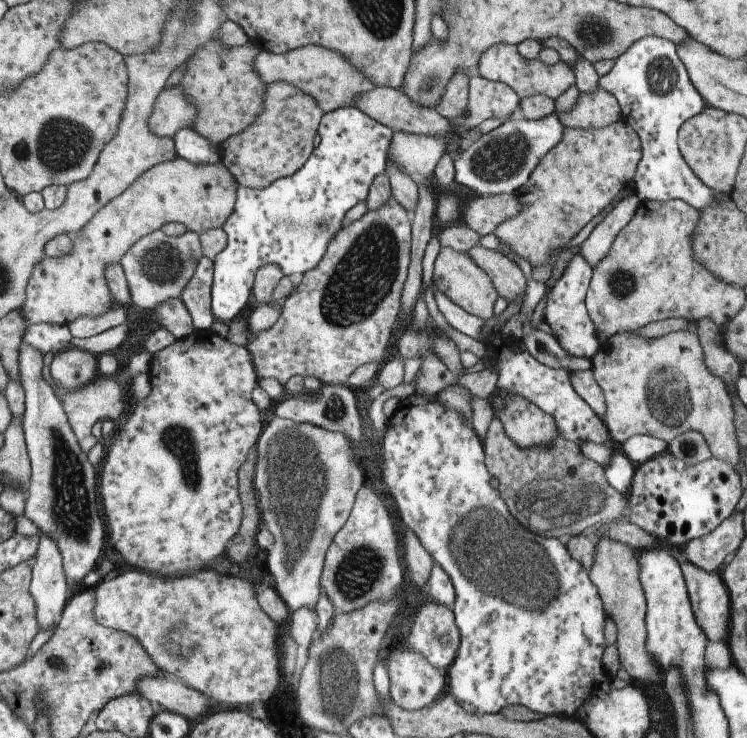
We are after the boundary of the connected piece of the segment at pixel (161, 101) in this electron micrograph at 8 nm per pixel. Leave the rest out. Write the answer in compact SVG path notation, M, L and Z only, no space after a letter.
M180 84L164 88L155 100L149 127L158 136L173 138L177 130L193 128L196 113L196 107L187 101Z

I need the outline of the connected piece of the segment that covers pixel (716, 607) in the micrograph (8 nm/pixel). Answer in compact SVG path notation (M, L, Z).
M688 559L680 560L679 562L689 592L691 607L700 628L702 628L710 641L722 640L726 644L730 632L730 599L727 586L718 575L718 572L705 571L698 565L691 563Z

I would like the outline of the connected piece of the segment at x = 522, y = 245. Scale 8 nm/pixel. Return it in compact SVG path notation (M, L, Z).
M624 120L613 122L604 128L565 127L562 140L542 157L526 184L517 190L515 196L521 202L521 211L514 218L499 224L494 234L516 254L530 261L533 268L548 262L552 259L552 250L570 242L594 216L612 202L620 190L631 186L641 154L640 137Z

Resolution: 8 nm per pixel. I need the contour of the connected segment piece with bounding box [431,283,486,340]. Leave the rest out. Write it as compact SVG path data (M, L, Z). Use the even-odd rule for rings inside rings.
M432 283L432 290L435 296L436 304L444 318L449 322L452 328L470 336L470 338L480 339L480 333L486 321L479 316L466 312L457 304L454 304L445 294L442 294Z

